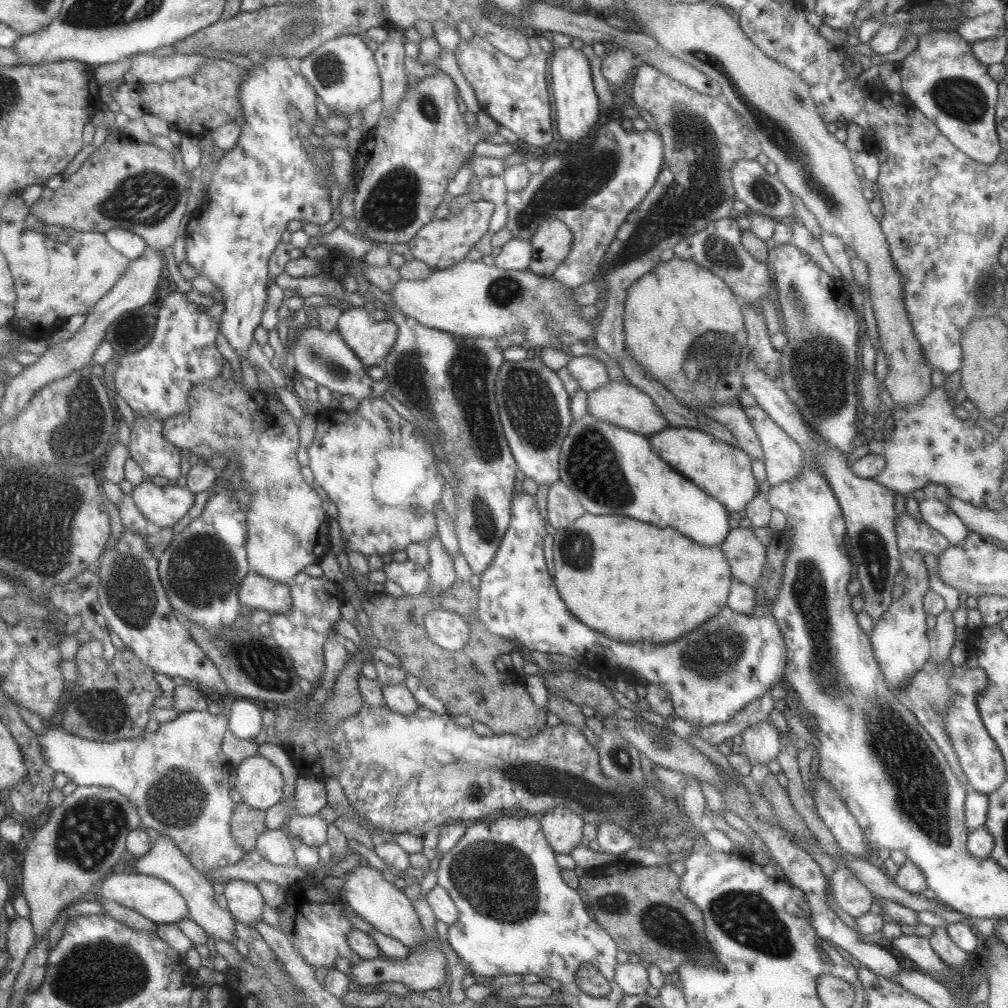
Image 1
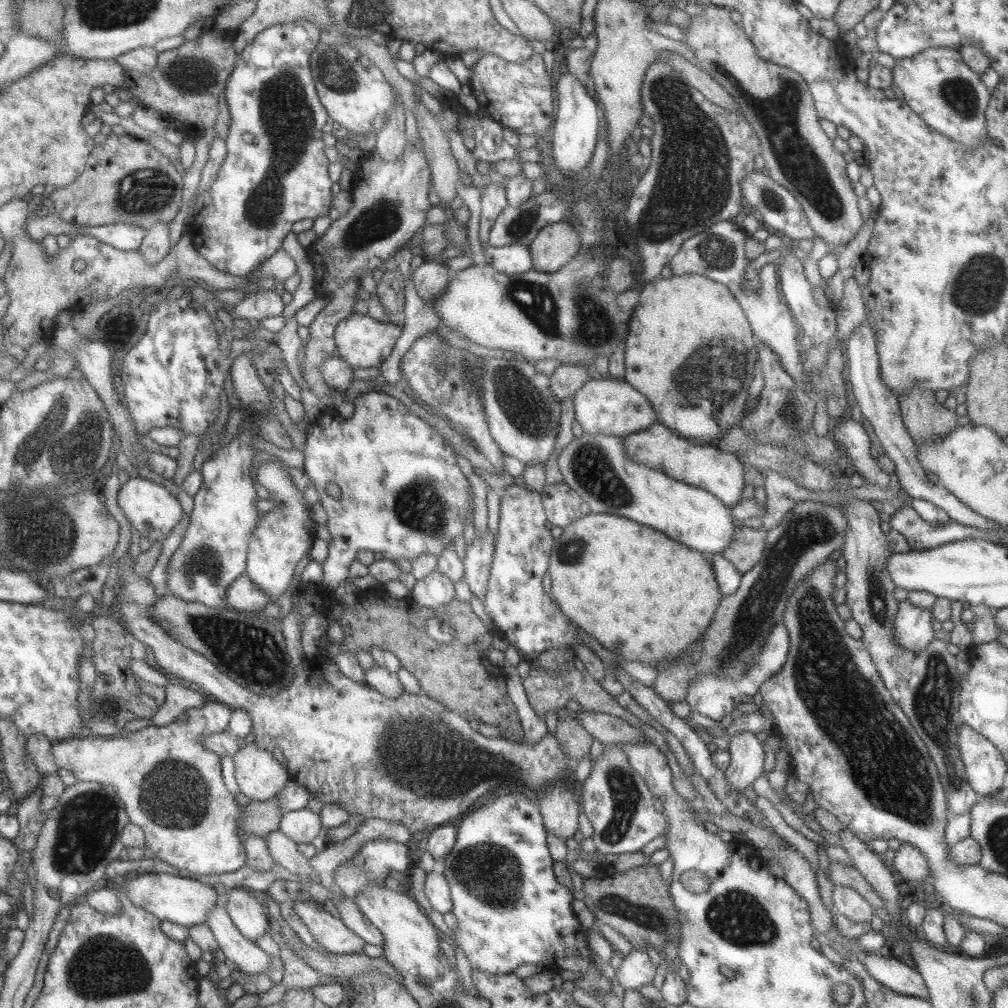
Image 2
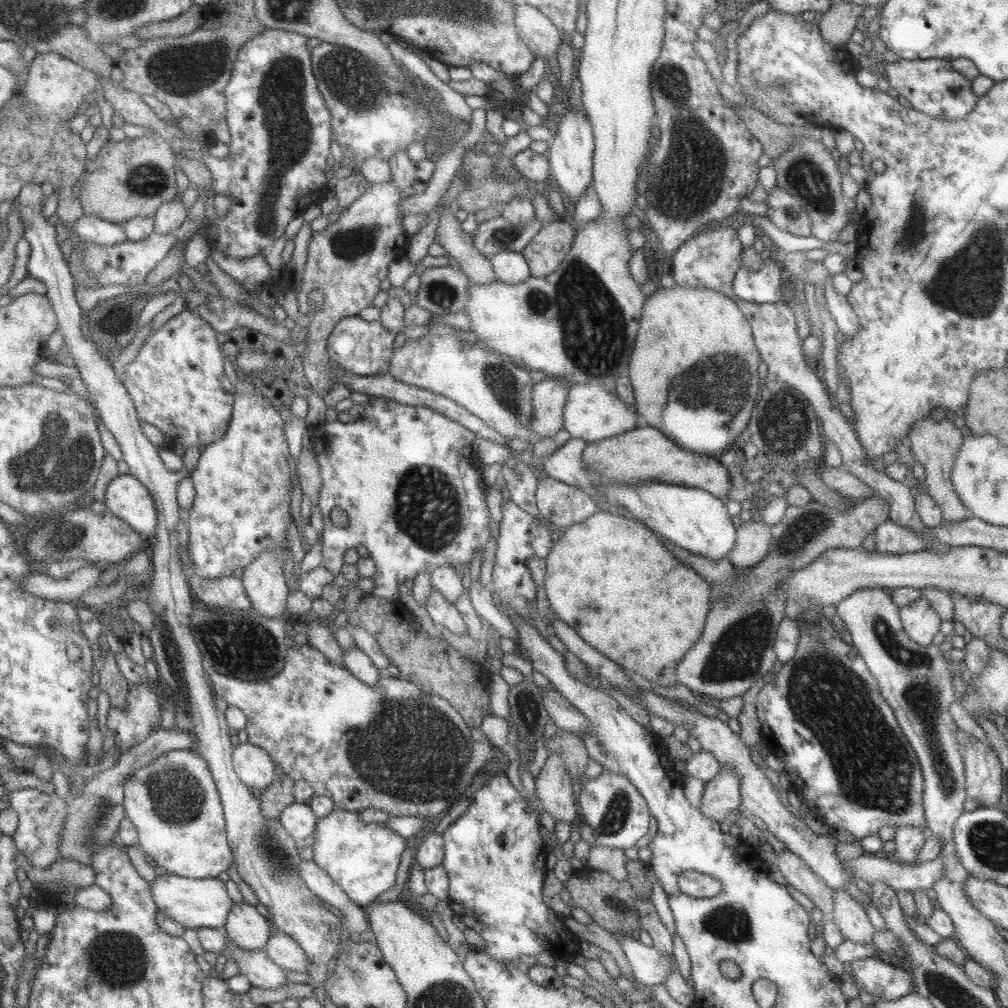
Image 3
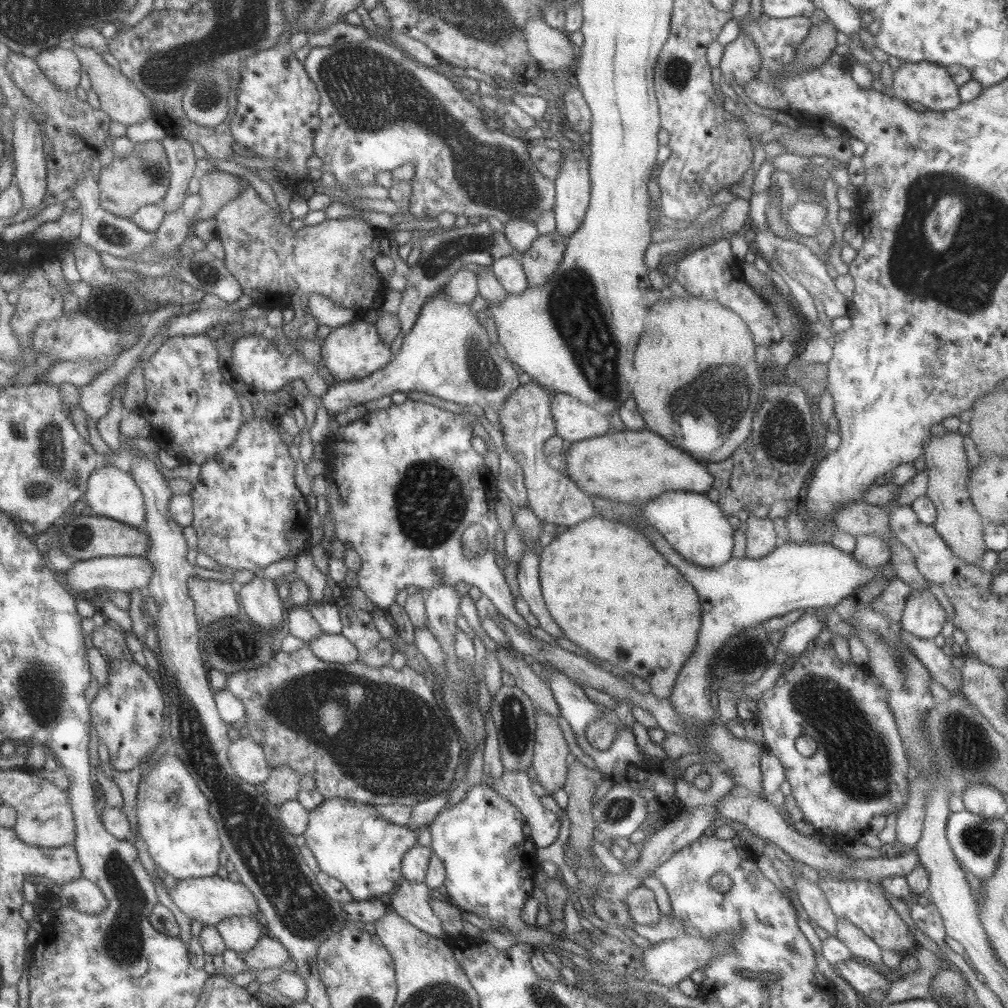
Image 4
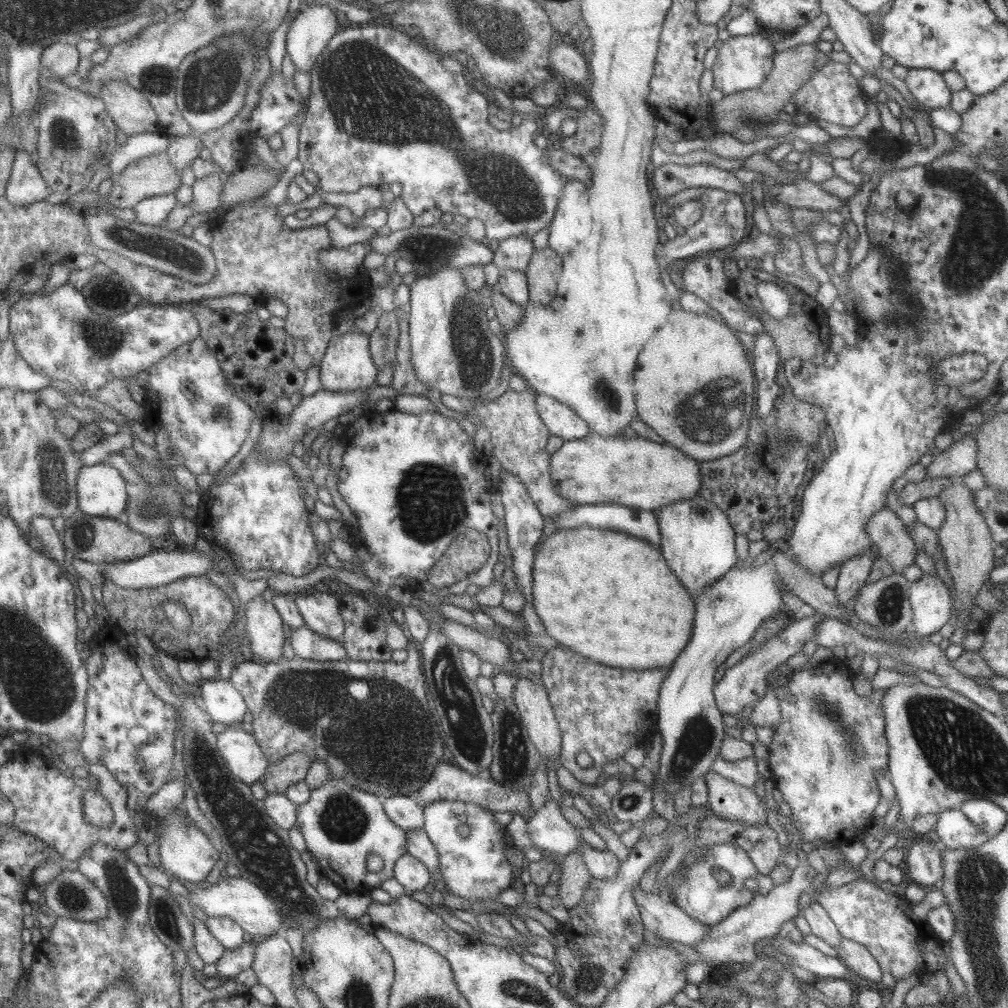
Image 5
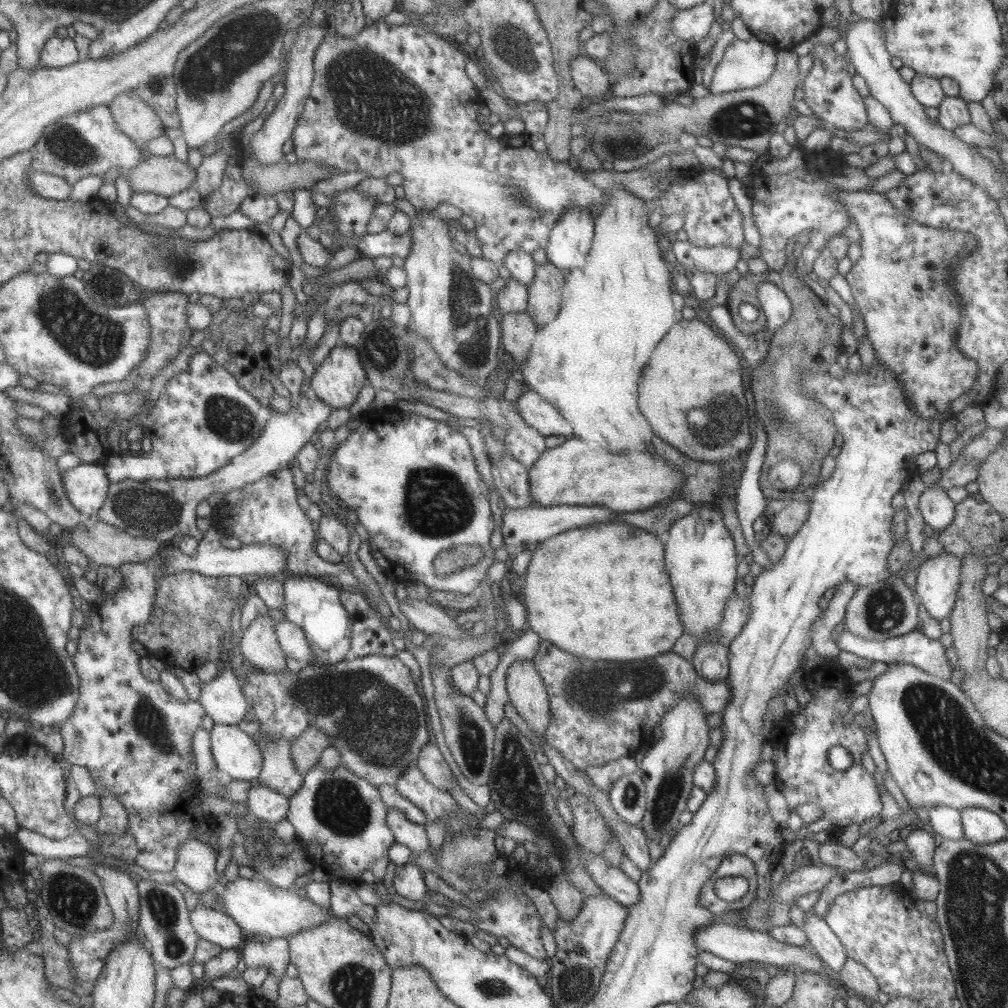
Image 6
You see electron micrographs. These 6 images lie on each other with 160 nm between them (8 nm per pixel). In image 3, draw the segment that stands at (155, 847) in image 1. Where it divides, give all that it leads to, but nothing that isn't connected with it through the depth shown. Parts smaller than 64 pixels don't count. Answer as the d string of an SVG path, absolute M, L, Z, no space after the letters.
M228 938L226 948L232 952L233 960L238 966L238 973L244 974L250 982L251 987L271 990L286 983L286 971L277 966L265 953L264 949L243 950Z

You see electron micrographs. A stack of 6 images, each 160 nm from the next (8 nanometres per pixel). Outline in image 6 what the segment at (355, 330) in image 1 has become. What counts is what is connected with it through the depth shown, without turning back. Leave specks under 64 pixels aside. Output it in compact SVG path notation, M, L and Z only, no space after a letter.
M336 344L320 365L314 366L310 377L310 394L322 400L333 411L348 409L356 399L359 389L367 382L365 371L360 364L360 356L353 346Z

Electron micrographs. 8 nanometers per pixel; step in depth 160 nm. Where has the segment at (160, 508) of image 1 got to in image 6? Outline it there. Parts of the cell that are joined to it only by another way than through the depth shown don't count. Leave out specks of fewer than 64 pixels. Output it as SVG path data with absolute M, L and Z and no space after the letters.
M79 463L61 472L64 490L72 505L82 517L95 514L103 504L107 492L108 478L103 466Z

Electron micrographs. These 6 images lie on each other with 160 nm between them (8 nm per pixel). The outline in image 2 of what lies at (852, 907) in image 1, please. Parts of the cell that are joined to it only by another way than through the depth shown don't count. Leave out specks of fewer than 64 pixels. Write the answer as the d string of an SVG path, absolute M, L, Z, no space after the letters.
M833 887L832 891L834 913L854 922L870 922L873 907L861 895L847 887Z

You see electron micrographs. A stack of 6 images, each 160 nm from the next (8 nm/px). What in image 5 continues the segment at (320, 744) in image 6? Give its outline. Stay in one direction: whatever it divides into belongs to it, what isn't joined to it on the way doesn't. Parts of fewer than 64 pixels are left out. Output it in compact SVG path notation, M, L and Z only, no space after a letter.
M302 752L287 754L279 762L268 765L268 769L258 781L269 793L283 793L290 784L305 781L306 772L311 763Z

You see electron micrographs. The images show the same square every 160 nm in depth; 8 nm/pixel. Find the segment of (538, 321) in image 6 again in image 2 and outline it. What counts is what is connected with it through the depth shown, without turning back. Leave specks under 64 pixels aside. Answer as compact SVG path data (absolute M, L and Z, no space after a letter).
M565 221L541 227L526 246L531 254L532 270L553 274L575 257L580 247L578 232Z

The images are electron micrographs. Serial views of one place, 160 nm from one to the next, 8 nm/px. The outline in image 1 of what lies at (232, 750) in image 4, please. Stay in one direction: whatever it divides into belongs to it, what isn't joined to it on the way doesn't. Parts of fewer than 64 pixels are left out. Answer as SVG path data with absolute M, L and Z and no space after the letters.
M255 754L247 756L235 767L234 788L247 806L264 812L280 801L285 781L281 771L269 759Z

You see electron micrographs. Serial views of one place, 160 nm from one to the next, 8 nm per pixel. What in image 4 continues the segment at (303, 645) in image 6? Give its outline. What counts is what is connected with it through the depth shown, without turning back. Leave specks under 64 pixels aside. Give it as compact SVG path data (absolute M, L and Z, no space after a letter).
M322 634L313 638L308 645L311 653L324 662L336 664L351 664L359 662L357 649L341 634Z

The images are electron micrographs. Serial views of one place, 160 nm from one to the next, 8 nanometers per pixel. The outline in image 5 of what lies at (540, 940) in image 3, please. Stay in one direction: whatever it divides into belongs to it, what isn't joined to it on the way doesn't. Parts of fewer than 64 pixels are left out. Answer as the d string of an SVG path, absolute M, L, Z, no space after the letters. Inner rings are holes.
M433 801L424 804L422 815L424 823L422 829L426 832L428 839L438 852L438 868L442 874L441 885L451 894L463 897L467 900L494 900L501 891L509 888L511 878L511 867L503 853L505 848L505 837L503 837L503 825L497 824L495 811L487 810L484 806L477 806L471 802L459 801ZM458 824L466 824L469 833L461 837L457 833Z

